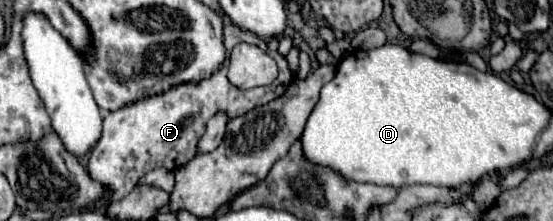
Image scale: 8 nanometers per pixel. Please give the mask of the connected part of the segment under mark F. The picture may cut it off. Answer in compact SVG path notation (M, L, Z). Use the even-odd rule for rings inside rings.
M227 23L223 35L227 51L231 51L241 41L253 43L267 51L279 65L279 77L271 85L233 93L233 85L227 79L227 63L223 63L223 67L209 79L203 79L199 83L181 83L165 93L135 101L131 105L125 105L123 109L107 113L103 119L103 135L89 155L89 175L95 181L107 185L113 191L115 201L123 199L137 185L139 177L143 177L151 169L165 167L169 171L175 171L183 167L187 161L191 161L195 157L195 145L199 137L205 133L205 125L213 115L225 113L229 119L245 115L255 105L269 103L271 99L283 95L287 85L295 81L295 73L289 69L287 59L279 51L269 51L267 43L255 33Z

